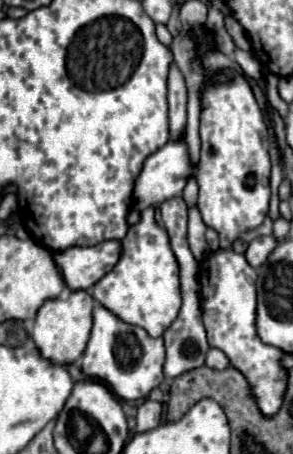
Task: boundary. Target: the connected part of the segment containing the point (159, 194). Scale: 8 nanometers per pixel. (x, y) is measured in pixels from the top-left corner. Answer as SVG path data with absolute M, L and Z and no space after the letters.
M185 141L163 145L159 151L155 151L153 155L149 155L145 159L145 165L143 165L141 173L135 179L135 187L133 187L135 207L139 211L143 211L143 209L147 209L151 205L159 205L159 203L167 201L171 197L179 197L183 193L183 187L185 187L191 173L195 173L195 167L189 163Z

